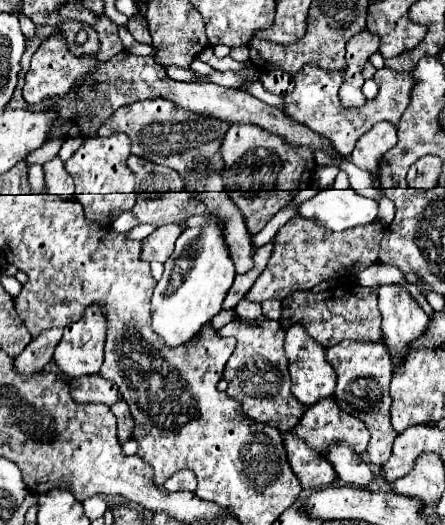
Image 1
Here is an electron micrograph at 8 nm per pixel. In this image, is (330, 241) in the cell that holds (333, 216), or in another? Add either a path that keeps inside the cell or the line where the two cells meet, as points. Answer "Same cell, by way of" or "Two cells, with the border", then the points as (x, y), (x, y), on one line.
Two cells, with the border (298, 215), (314, 220), (317, 224), (333, 232), (342, 232), (357, 226), (365, 226), (378, 220)

